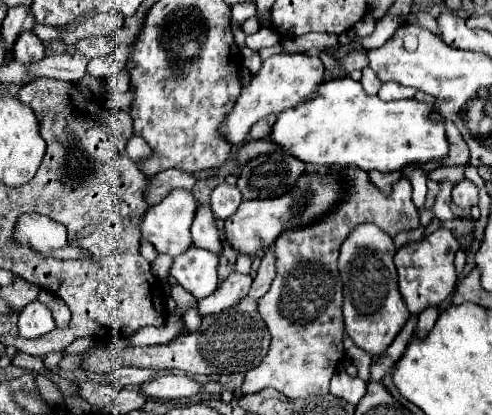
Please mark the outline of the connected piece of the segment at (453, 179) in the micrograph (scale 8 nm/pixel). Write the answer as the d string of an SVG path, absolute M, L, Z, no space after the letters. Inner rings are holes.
M456 165L456 167L440 167L440 169L434 169L432 173L428 173L428 177L436 183L458 183L464 179L464 169L466 165Z

